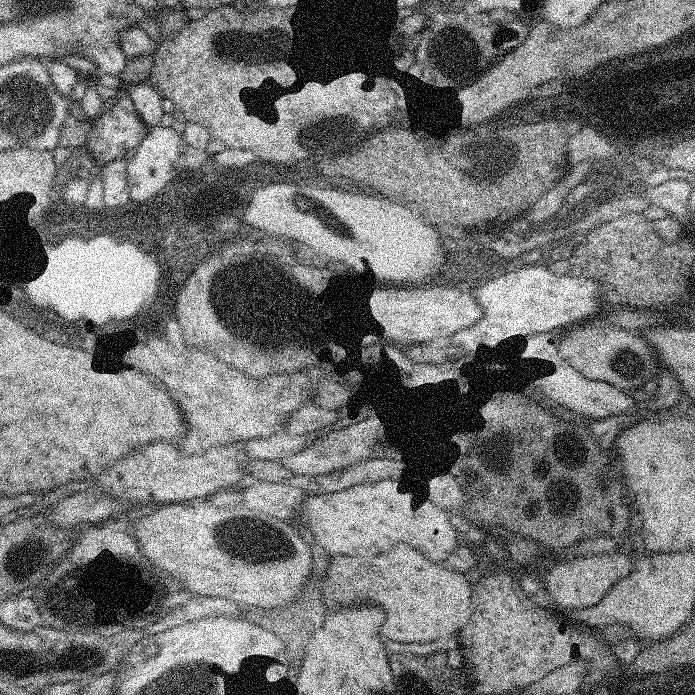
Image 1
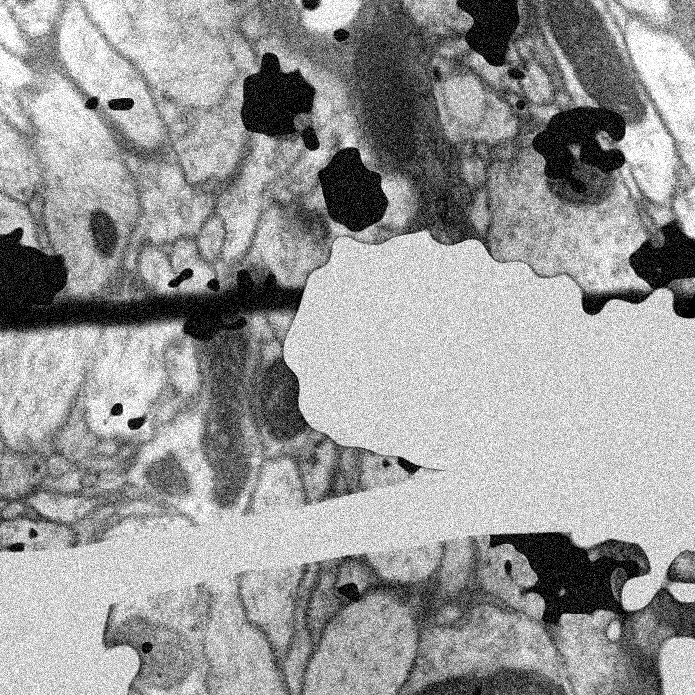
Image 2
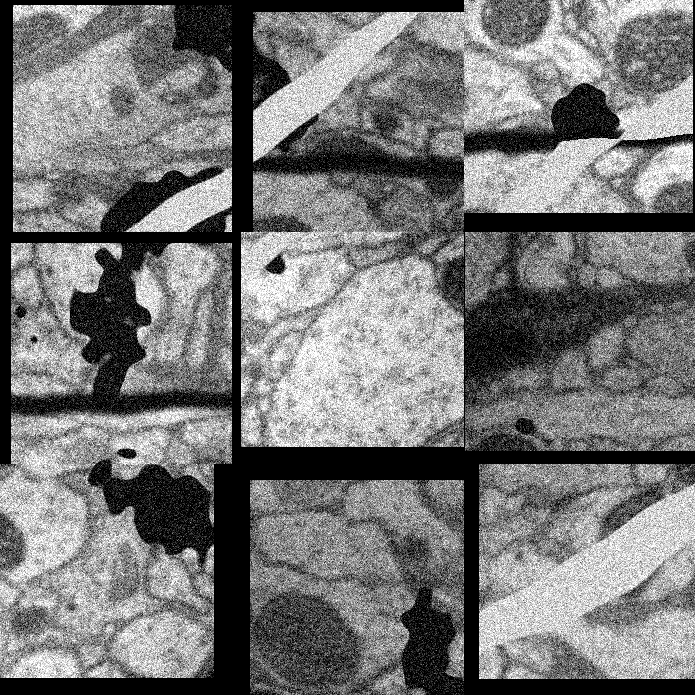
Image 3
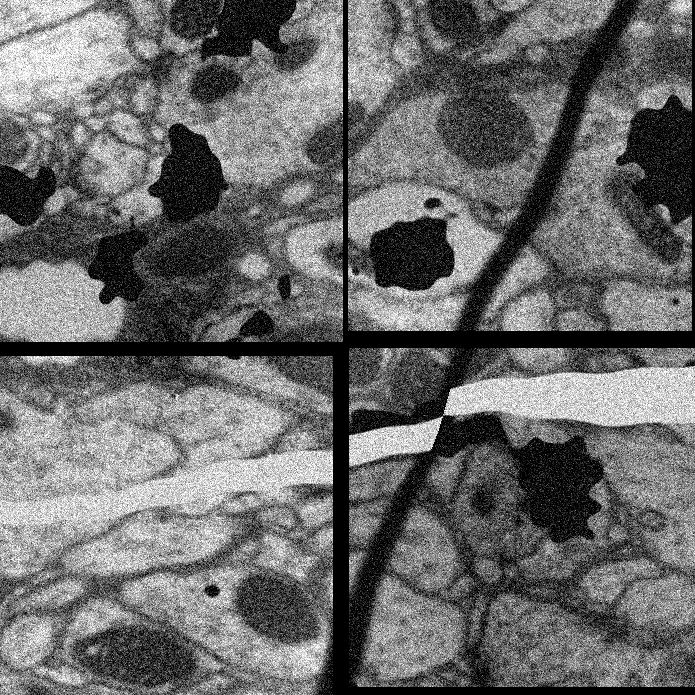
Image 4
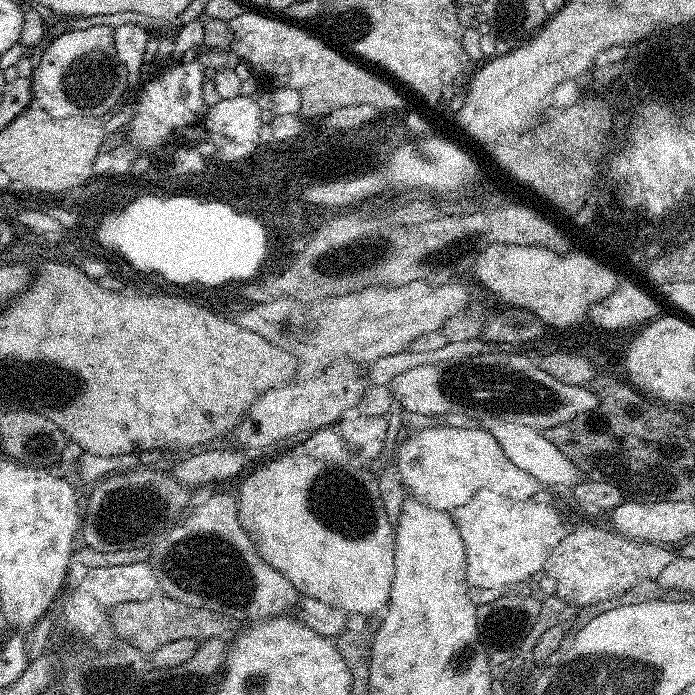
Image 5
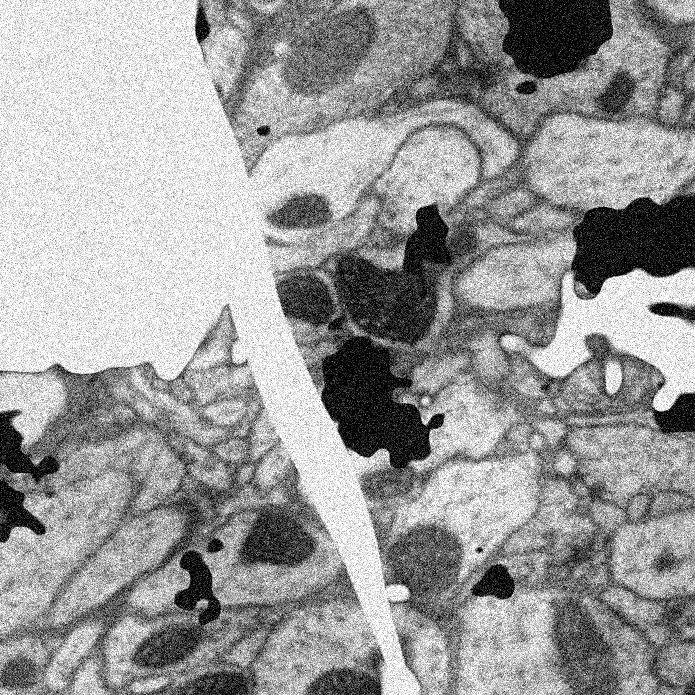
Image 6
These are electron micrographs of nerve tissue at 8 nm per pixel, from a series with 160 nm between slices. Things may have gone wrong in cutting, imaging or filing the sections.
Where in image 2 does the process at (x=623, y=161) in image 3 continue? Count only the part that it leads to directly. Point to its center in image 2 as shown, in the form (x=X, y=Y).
(x=154, y=269)

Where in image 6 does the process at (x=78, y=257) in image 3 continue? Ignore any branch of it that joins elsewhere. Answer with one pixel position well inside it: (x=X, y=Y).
(x=629, y=170)

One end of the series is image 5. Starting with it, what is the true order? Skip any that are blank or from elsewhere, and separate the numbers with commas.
5, 1, 4, 6, 2, 3

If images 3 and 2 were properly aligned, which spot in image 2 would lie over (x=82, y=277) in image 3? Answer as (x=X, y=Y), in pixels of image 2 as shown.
(x=379, y=616)

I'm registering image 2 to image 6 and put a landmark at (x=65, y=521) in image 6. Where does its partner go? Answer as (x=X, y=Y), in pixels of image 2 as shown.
(x=196, y=77)

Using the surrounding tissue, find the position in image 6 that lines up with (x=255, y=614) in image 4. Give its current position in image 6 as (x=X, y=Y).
(x=283, y=545)

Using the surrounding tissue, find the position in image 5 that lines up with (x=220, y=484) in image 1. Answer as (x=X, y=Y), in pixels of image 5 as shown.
(x=300, y=425)

